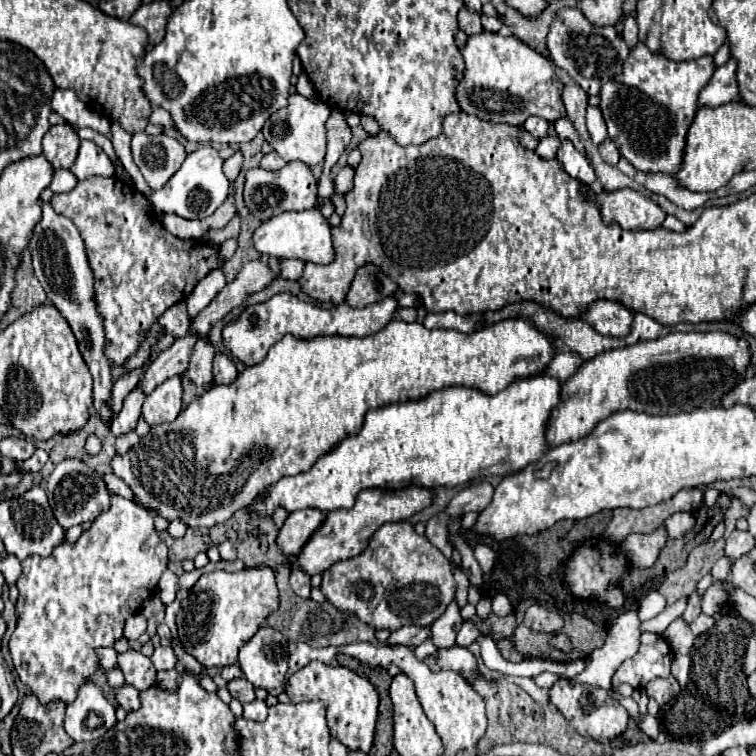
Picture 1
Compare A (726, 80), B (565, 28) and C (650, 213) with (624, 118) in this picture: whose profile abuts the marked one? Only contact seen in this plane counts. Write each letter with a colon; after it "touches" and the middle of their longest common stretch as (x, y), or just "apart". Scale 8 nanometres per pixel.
A: touches (702, 87)
B: touches (617, 76)
C: apart

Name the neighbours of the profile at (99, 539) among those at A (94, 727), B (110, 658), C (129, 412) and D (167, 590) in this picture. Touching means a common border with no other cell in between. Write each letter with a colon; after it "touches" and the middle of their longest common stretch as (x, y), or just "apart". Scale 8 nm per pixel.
A: touches (77, 692)
B: touches (97, 654)
C: apart
D: touches (159, 580)

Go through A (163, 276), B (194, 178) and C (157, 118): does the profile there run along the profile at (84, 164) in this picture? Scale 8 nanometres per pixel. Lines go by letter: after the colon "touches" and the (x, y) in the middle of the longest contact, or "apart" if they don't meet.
A: touches (96, 175)
B: apart
C: apart

